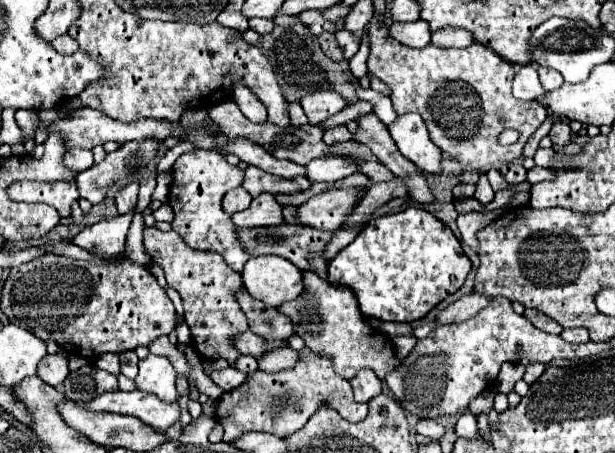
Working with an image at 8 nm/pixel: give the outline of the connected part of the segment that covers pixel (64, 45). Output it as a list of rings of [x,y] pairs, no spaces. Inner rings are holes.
[[[62,35],[62,37],[54,39],[54,41],[52,41],[52,47],[54,47],[58,53],[66,53],[66,55],[78,51],[78,43],[76,43],[76,39],[72,39],[70,35]]]

